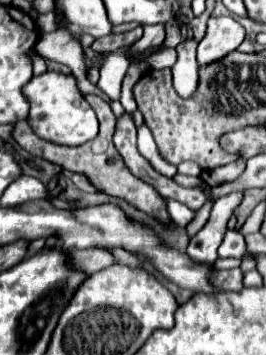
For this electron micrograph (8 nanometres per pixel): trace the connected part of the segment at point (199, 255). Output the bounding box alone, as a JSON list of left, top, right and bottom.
[186,192,242,262]

